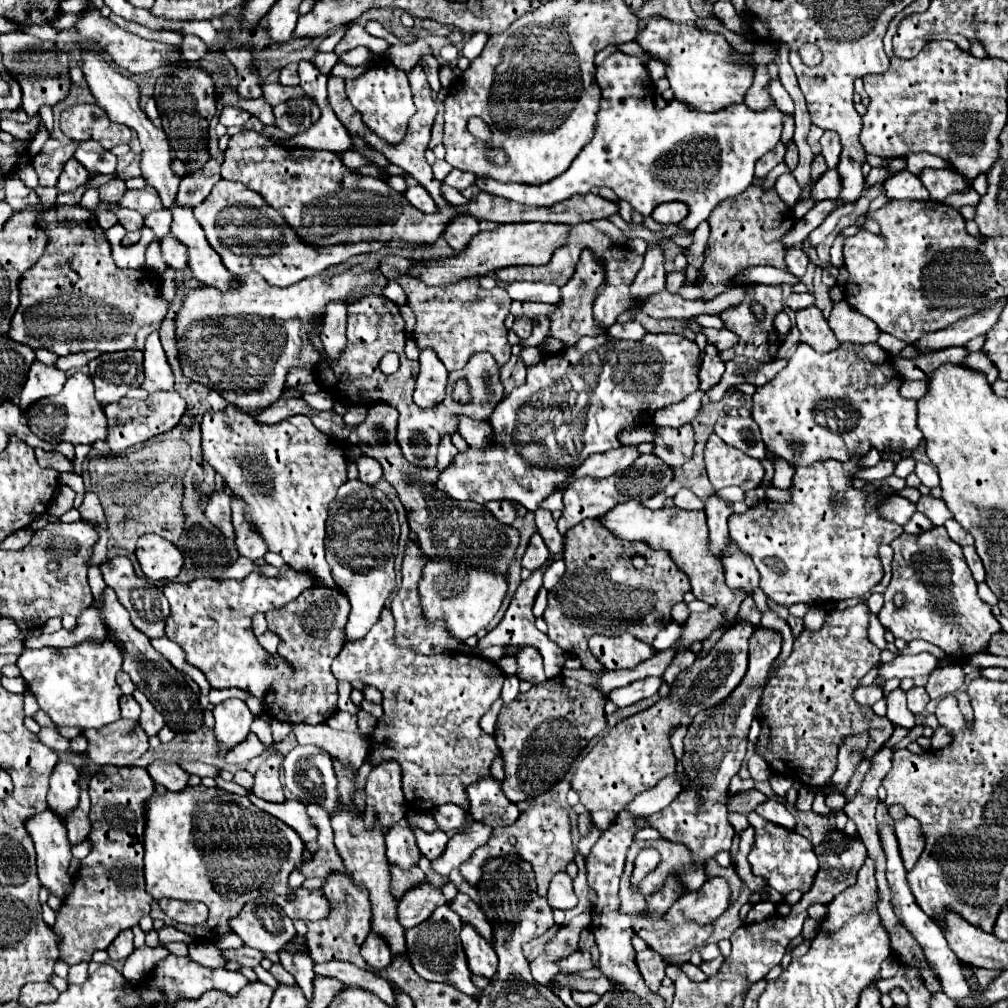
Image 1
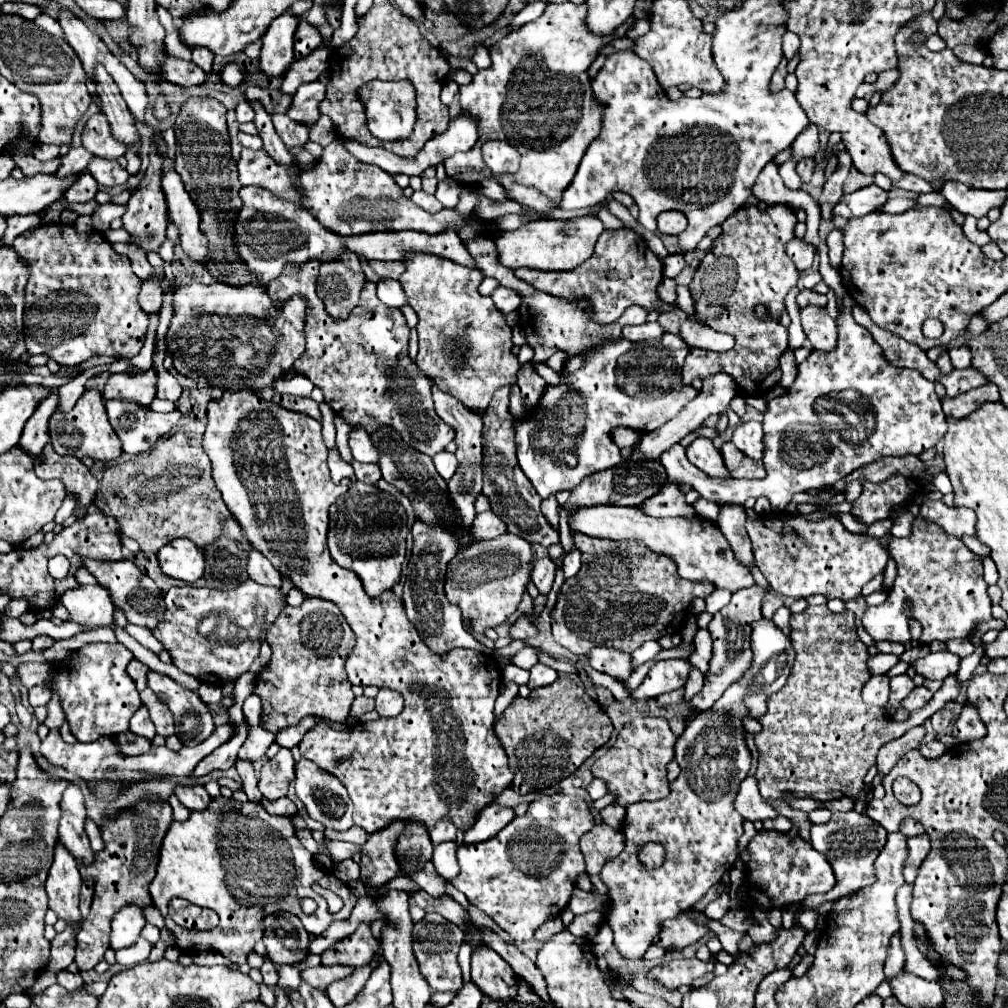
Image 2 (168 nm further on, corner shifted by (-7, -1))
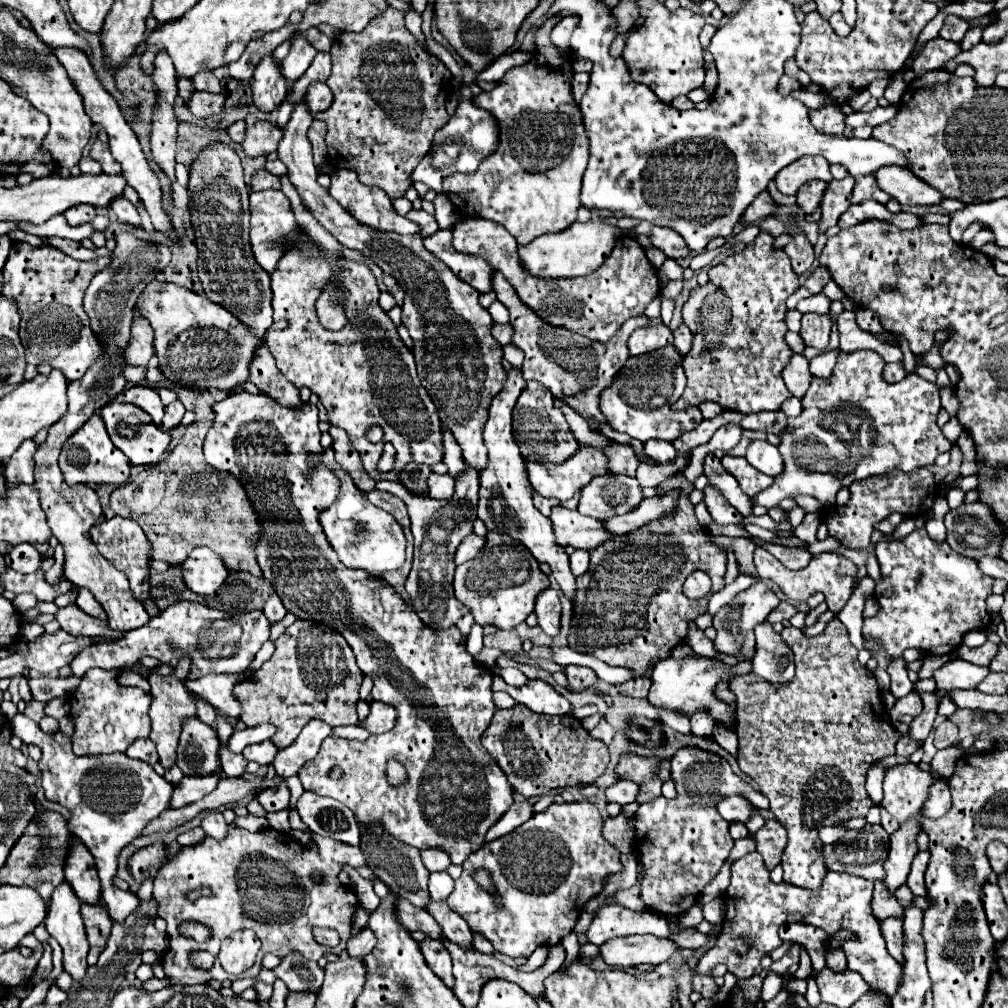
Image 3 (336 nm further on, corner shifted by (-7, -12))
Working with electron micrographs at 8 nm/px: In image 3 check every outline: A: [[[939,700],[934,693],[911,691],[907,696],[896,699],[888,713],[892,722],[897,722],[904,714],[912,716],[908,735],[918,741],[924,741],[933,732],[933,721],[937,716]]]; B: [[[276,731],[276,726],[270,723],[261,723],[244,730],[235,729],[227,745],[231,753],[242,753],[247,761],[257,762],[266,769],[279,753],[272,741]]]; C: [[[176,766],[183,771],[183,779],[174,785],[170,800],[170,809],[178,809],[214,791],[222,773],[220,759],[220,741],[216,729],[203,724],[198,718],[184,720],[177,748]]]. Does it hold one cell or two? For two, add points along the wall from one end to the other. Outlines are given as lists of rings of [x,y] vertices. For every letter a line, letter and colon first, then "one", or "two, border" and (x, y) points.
A: two, border (917, 691), (916, 693), (921, 700), (922, 708), (913, 717)
B: two, border (271, 740), (267, 739), (258, 743), (252, 743), (242, 753)
C: two, border (220, 774), (215, 772), (207, 775), (184, 775)

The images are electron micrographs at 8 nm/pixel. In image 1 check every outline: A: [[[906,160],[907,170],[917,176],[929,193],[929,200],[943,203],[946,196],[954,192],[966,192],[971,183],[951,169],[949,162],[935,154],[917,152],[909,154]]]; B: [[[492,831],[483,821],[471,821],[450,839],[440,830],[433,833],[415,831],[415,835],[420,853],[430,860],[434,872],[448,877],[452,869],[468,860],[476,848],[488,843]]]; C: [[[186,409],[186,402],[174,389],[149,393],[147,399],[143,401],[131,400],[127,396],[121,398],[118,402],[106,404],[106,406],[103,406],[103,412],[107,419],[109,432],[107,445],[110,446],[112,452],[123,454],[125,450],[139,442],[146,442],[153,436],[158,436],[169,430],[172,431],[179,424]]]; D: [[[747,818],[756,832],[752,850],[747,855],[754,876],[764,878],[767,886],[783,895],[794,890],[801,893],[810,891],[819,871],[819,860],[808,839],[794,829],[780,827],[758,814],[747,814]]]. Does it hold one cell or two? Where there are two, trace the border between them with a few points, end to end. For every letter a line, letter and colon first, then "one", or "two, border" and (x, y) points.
A: two, border (950, 169), (927, 167), (918, 176)
B: two, border (449, 839), (442, 854), (431, 863)
C: one
D: one

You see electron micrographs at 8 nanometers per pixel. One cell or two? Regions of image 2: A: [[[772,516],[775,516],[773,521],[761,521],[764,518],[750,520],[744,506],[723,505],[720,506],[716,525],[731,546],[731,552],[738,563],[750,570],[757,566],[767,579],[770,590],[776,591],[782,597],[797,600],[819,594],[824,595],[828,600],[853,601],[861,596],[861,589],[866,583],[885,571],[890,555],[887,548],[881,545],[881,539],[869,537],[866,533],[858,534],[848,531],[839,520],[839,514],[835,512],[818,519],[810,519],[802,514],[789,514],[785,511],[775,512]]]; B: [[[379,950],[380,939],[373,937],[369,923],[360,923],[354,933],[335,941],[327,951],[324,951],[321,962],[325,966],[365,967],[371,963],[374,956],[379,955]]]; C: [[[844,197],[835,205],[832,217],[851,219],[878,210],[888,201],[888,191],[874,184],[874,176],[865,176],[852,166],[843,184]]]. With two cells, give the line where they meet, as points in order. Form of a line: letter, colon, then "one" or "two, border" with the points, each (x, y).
A: two, border (747, 517), (744, 527), (752, 545), (756, 565)
B: one
C: two, border (873, 184), (862, 186), (853, 192), (844, 194)

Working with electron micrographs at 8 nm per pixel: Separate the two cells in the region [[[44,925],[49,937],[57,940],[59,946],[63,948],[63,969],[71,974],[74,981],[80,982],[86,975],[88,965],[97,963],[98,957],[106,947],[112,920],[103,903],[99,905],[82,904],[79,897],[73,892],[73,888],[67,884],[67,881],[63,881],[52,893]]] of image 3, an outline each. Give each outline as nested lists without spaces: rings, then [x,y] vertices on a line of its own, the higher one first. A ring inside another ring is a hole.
[[[63,881],[55,891],[53,891],[51,899],[48,903],[47,918],[44,921],[45,929],[49,937],[54,938],[59,943],[63,952],[63,969],[71,974],[74,981],[80,982],[86,975],[88,968],[87,956],[90,945],[85,933],[83,917],[81,917],[81,900],[73,892],[73,888]]]
[[[103,903],[99,905],[82,904],[80,911],[90,945],[87,956],[88,965],[94,965],[106,947],[112,920],[108,916],[107,909],[104,908]]]

